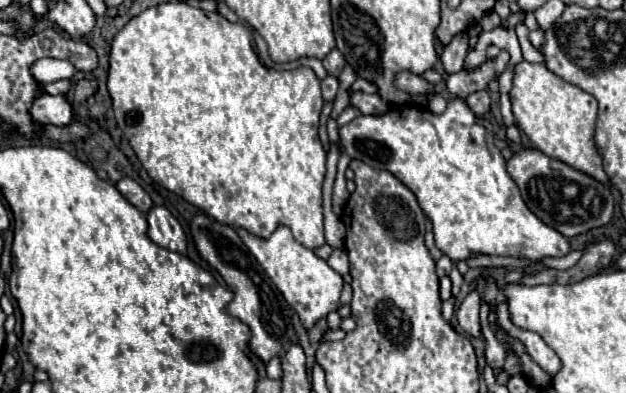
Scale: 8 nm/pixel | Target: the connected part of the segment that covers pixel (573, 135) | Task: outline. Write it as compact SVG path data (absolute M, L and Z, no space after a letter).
M523 60L513 68L513 86L509 98L519 130L537 150L607 184L607 176L601 168L601 154L593 144L593 124L597 118L595 96L565 82L543 64L531 64Z

